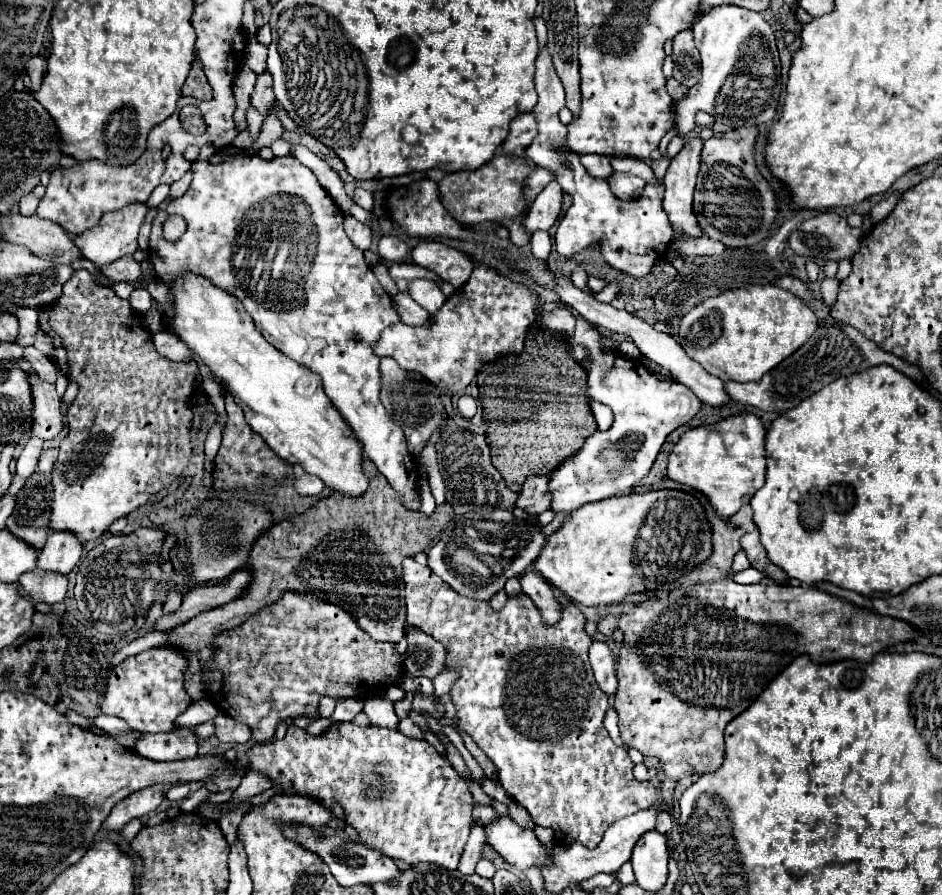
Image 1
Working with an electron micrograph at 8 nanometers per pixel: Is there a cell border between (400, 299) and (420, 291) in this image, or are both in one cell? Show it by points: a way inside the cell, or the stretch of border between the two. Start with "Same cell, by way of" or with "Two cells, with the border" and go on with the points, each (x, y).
Two cells, with the border (408, 293), (432, 317)

